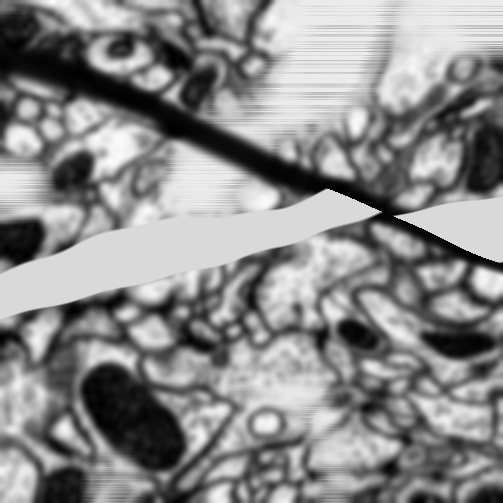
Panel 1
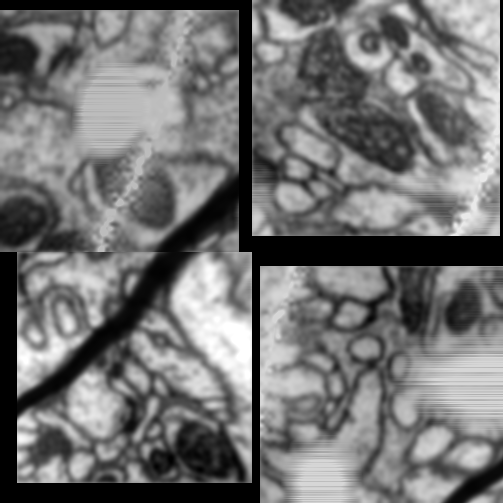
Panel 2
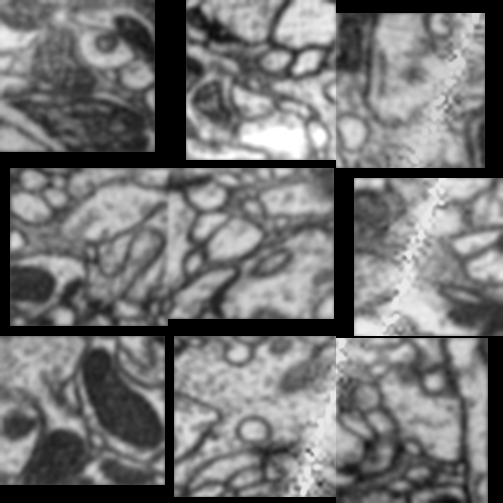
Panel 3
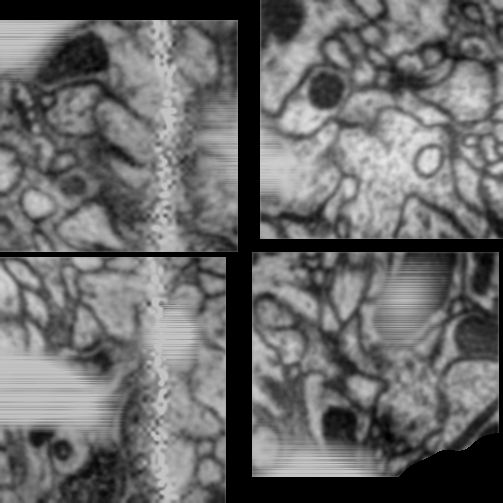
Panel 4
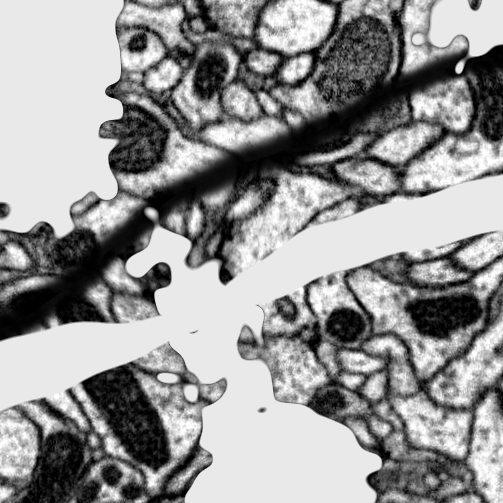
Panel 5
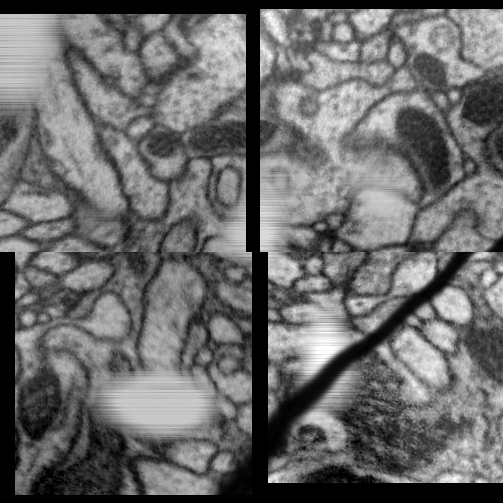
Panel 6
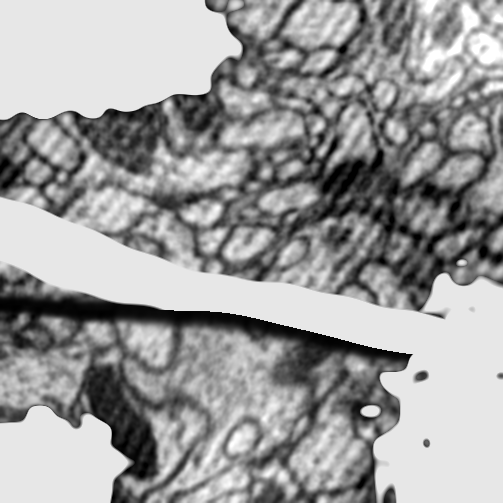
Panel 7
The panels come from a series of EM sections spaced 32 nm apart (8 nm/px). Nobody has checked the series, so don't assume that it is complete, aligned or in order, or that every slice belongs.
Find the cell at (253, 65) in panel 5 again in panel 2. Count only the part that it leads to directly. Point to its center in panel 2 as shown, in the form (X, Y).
(323, 308)

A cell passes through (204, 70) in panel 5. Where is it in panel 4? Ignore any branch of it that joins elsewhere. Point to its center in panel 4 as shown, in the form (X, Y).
(100, 371)

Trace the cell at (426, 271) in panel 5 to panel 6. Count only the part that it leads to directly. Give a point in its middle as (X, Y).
(41, 205)

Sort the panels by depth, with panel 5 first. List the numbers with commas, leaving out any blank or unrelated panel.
5, 1, 4, 3, 7, 2, 6

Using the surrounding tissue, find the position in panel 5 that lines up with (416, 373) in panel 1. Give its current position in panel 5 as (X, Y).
(396, 359)

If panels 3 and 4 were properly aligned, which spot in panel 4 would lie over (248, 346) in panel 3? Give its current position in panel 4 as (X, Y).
(340, 179)

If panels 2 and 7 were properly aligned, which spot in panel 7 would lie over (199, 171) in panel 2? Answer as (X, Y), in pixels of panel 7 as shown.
(175, 426)

